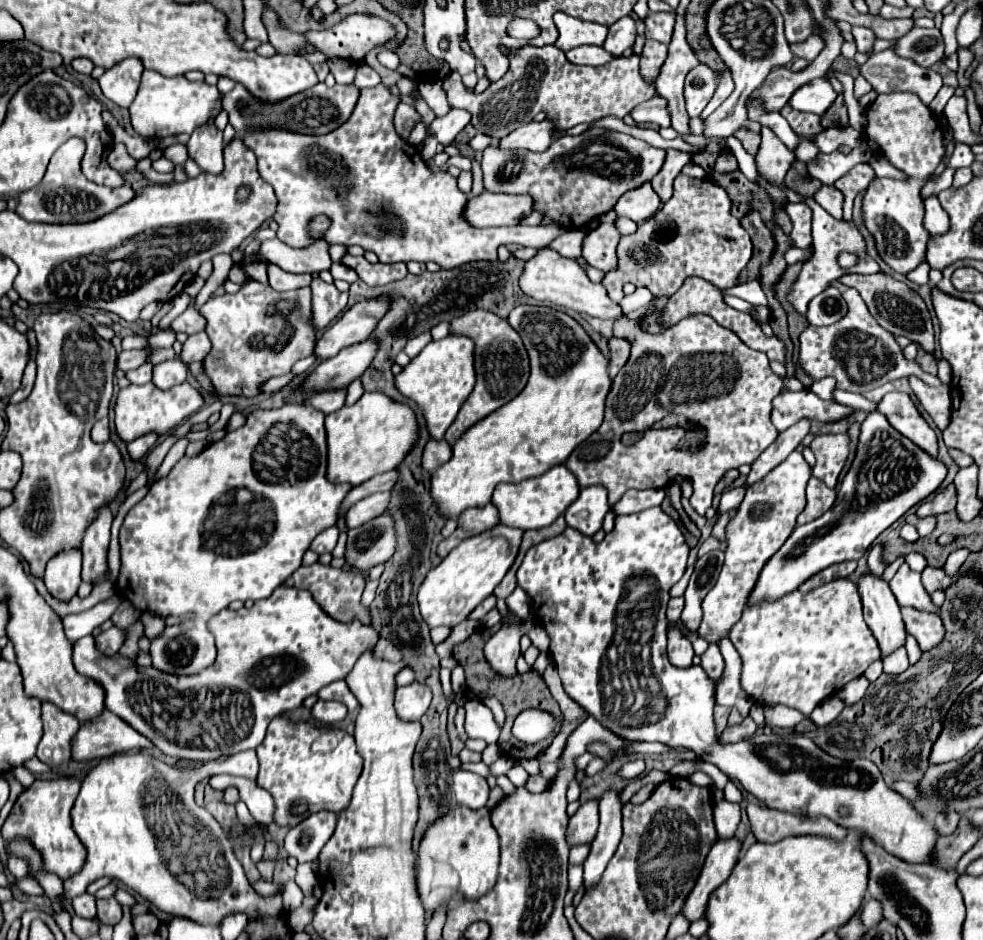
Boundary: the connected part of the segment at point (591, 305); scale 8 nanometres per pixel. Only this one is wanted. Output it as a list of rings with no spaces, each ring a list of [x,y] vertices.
[[[551,247],[537,249],[537,255],[525,263],[525,269],[519,277],[519,287],[525,295],[537,301],[549,301],[553,305],[573,309],[577,313],[587,313],[591,317],[615,319],[621,315],[621,307],[607,297],[607,291],[603,285],[593,283],[575,259],[565,259]]]

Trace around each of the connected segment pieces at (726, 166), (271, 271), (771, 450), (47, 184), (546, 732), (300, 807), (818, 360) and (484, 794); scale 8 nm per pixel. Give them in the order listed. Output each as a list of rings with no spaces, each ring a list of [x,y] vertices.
[[[727,147],[727,151],[719,155],[717,163],[715,163],[715,171],[717,173],[729,173],[729,171],[737,171],[739,169],[739,163],[733,155],[733,151]]]
[[[273,263],[267,265],[267,275],[269,275],[269,285],[275,291],[293,291],[311,283],[311,273],[289,273]]]
[[[801,419],[793,427],[785,429],[761,455],[759,459],[751,465],[751,473],[747,475],[747,485],[757,483],[763,479],[775,465],[779,465],[783,459],[787,459],[789,453],[795,451],[795,447],[809,435],[811,429],[811,419]]]
[[[69,139],[67,143],[63,143],[51,157],[43,181],[37,187],[23,191],[17,197],[15,211],[23,219],[35,223],[87,223],[91,219],[103,217],[105,213],[127,203],[135,195],[135,191],[129,185],[113,189],[85,179],[81,173],[81,159],[79,159],[83,157],[83,153],[85,153],[85,143],[81,139]]]
[[[527,707],[523,709],[515,723],[513,723],[513,735],[523,743],[539,743],[555,733],[557,727],[563,727],[565,719],[551,715],[549,711]]]
[[[275,717],[263,743],[257,747],[259,777],[257,783],[275,799],[275,821],[279,825],[295,825],[313,811],[331,809],[341,813],[351,801],[351,791],[361,775],[363,761],[355,749],[355,741],[341,729],[315,727],[311,723],[291,723]]]
[[[843,291],[843,299],[849,305],[849,311],[843,319],[829,327],[807,327],[799,335],[799,365],[801,369],[819,381],[823,377],[835,377],[837,389],[851,393],[867,393],[887,381],[915,375],[921,379],[923,371],[915,361],[907,361],[901,353],[901,347],[895,343],[893,335],[885,331],[875,317],[869,313],[859,291]]]
[[[455,769],[453,771],[453,783],[451,783],[451,795],[471,807],[471,809],[479,809],[485,807],[489,801],[489,785],[487,779],[481,775],[475,775],[471,771],[463,771],[463,769]]]

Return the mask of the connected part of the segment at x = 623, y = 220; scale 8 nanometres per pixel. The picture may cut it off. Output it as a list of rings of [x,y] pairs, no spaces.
[[[617,217],[617,219],[615,219],[615,229],[619,231],[621,237],[625,237],[625,235],[635,233],[637,225],[635,225],[631,219],[627,219],[627,217]]]

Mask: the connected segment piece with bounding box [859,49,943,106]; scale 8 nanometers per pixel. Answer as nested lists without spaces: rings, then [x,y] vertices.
[[[893,49],[871,55],[869,61],[859,67],[859,73],[873,85],[877,93],[909,91],[919,95],[927,106],[943,86],[939,73],[921,67],[911,59],[899,57]]]

